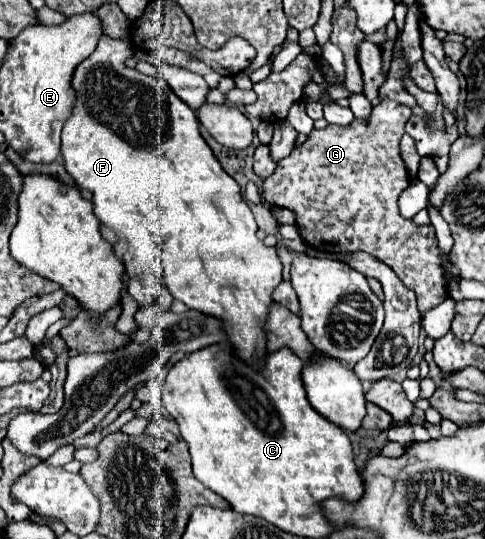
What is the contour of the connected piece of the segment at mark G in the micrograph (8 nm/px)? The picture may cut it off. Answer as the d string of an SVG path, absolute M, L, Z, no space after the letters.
M382 100L374 106L368 122L354 120L348 126L328 124L324 130L314 130L308 140L294 148L294 152L276 166L274 174L264 180L262 196L280 208L288 208L296 214L296 224L302 240L330 254L348 254L348 252L368 252L374 258L388 264L396 276L416 292L420 312L426 312L448 296L446 290L446 270L444 270L444 254L438 248L438 238L434 234L432 224L418 226L412 220L400 216L398 196L408 188L410 178L408 170L400 158L400 138L404 136L404 126L412 110L400 102Z

